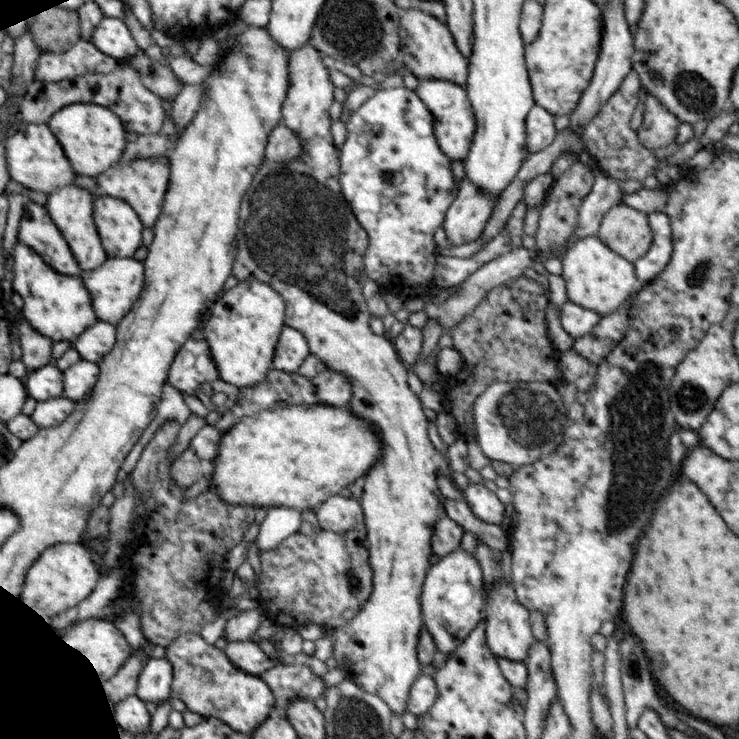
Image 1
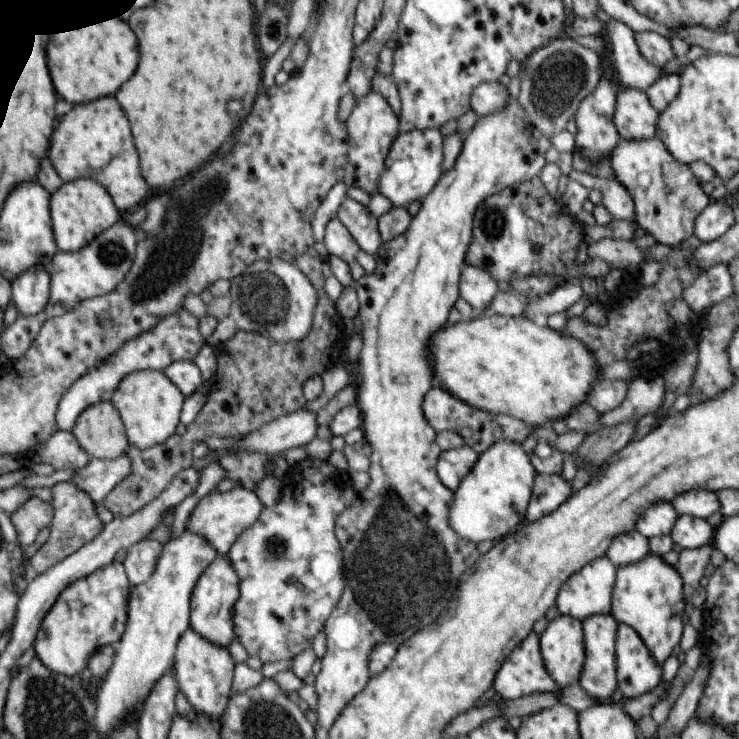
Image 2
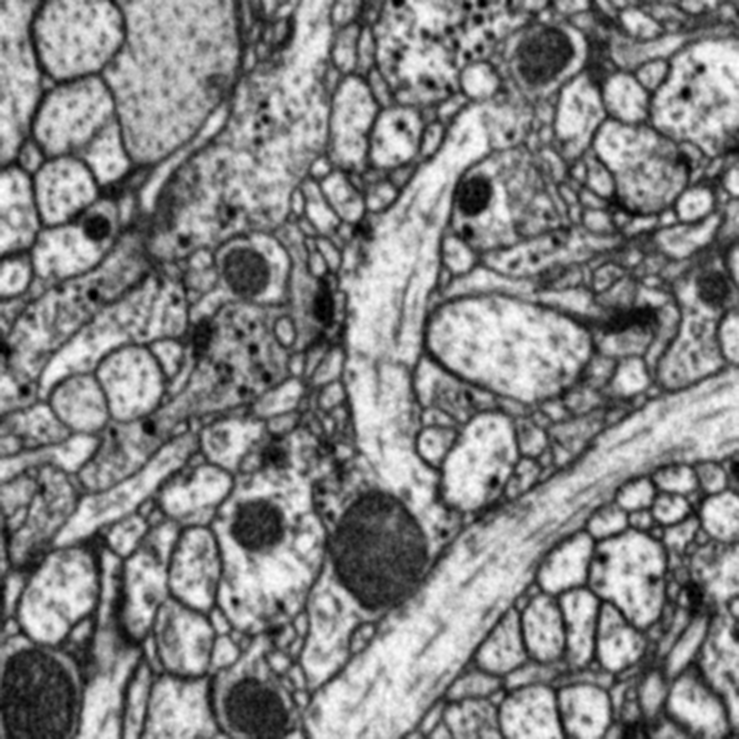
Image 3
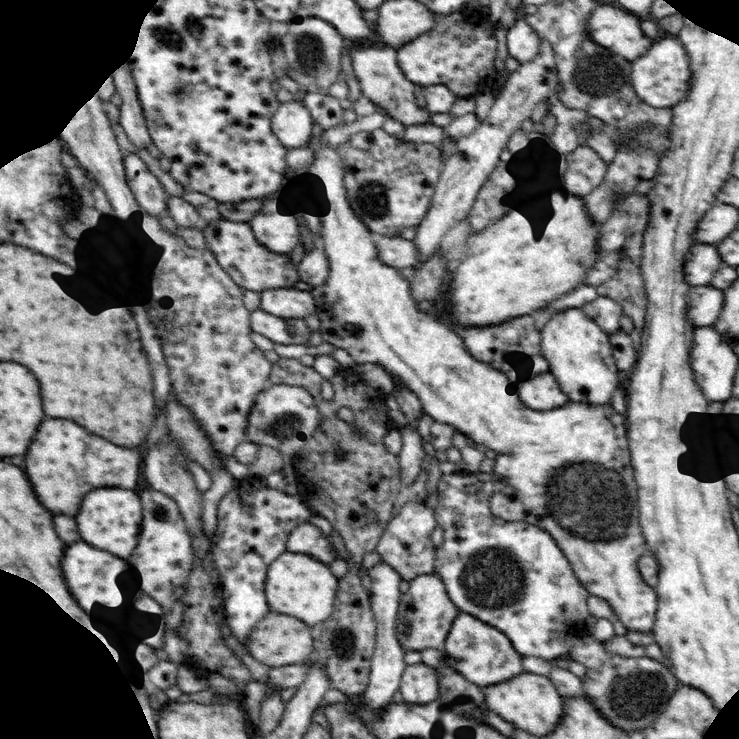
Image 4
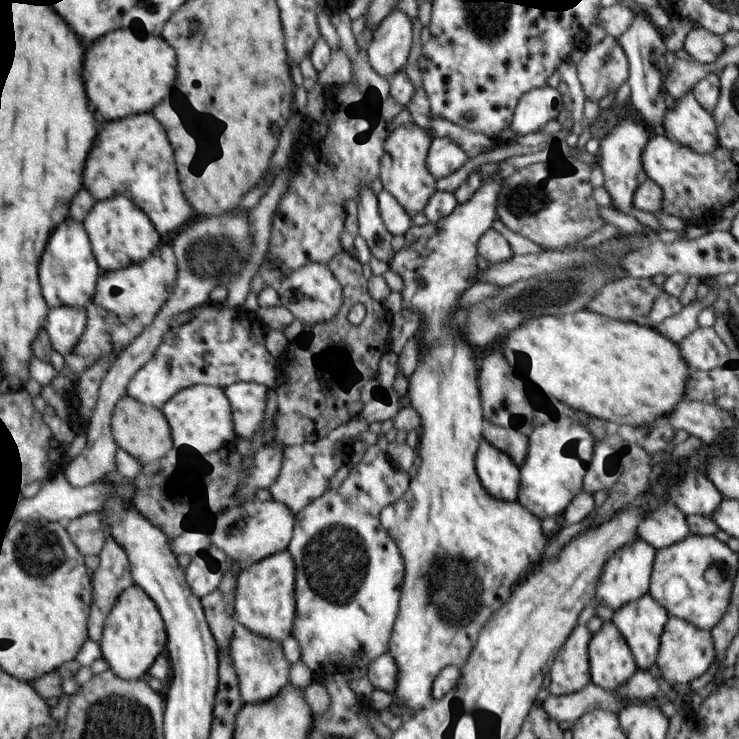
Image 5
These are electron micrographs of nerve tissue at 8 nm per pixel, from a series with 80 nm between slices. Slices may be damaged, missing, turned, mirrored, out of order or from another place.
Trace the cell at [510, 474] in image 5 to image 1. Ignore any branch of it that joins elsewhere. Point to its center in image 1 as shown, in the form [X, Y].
[291, 349]

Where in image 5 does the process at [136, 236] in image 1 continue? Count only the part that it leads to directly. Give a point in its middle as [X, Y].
[611, 662]

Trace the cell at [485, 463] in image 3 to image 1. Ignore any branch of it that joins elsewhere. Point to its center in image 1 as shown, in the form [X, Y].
[241, 328]

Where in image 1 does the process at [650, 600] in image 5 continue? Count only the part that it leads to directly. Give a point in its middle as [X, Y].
[69, 208]

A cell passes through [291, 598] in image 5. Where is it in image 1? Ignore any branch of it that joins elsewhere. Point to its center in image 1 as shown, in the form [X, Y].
[454, 124]

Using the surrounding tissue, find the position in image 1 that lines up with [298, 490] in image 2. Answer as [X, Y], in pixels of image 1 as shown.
[419, 261]

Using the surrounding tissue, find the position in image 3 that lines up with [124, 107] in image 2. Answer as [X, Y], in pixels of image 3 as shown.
[105, 81]

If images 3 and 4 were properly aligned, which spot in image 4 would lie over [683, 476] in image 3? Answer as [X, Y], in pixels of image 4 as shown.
[720, 220]

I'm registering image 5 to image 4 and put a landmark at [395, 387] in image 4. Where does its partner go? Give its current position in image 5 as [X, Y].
[399, 351]

